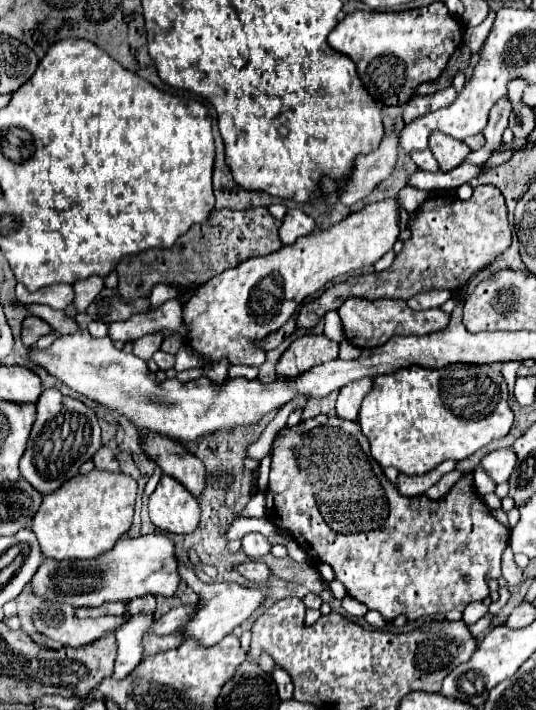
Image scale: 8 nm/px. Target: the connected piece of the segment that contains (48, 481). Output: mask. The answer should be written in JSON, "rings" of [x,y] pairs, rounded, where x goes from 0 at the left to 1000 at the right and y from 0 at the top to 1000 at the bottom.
{"rings":[[[103,546],[80,549],[69,563],[69,592],[62,594],[47,639],[35,651],[39,670],[84,699],[136,673],[147,665],[147,656],[174,645],[181,631],[188,631],[188,603],[177,580],[151,563],[121,558]]]}

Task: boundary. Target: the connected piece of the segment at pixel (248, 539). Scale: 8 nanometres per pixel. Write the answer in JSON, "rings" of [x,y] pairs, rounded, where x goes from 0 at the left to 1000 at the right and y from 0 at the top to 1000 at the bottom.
{"rings":[[[465,749],[465,752],[457,752],[457,755],[450,758],[450,772],[453,772],[453,777],[457,777],[468,789],[483,789],[483,786],[491,786],[494,780],[502,780],[506,763],[502,763],[491,752],[483,752],[483,749]]]}

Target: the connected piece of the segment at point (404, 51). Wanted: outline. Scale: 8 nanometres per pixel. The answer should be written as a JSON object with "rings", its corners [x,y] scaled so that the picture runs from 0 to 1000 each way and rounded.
{"rings":[[[826,3],[756,17],[662,14],[614,48],[614,65],[651,79],[685,130],[715,149],[752,149],[785,115],[812,115],[860,62],[860,37]]]}

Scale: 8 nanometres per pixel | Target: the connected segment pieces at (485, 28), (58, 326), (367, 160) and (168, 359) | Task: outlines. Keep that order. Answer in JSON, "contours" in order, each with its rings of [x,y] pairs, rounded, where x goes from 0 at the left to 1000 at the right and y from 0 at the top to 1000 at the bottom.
{"contours":[[[[916,14],[916,17],[909,20],[909,25],[905,25],[894,37],[882,37],[882,39],[875,37],[875,39],[868,42],[868,54],[864,54],[864,56],[868,56],[868,62],[879,68],[882,76],[901,65],[912,42],[916,42],[916,37],[920,37],[920,25],[924,25],[924,14]]],[[[65,428],[65,431],[54,431],[50,439],[58,445],[69,445],[76,451],[84,451],[103,468],[110,470],[129,470],[129,468],[140,468],[147,459],[140,456],[140,451],[129,451],[118,439],[110,437],[99,437],[91,431],[76,431],[76,428]]],[[[729,186],[715,194],[711,206],[696,217],[666,223],[659,254],[651,254],[651,262],[644,262],[640,273],[632,276],[644,290],[655,290],[666,282],[681,279],[707,256],[715,256],[733,242],[741,225],[741,200],[741,192]]],[[[302,493],[289,496],[284,504],[300,521],[312,523],[325,515],[326,501]]]]}

